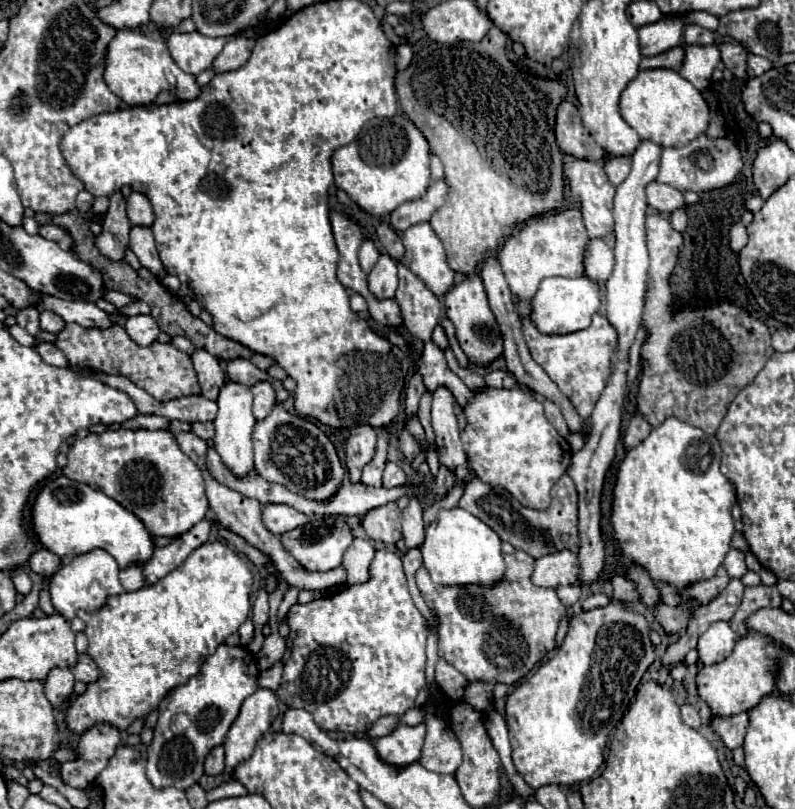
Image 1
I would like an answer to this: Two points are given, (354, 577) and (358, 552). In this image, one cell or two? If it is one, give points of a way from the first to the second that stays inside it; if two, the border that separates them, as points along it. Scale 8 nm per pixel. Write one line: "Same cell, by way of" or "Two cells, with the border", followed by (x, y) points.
Same cell, by way of (356, 565)

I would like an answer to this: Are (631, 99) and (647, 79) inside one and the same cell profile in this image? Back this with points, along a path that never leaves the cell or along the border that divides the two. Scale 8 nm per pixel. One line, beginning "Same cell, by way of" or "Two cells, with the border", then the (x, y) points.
Same cell, by way of (639, 81)

